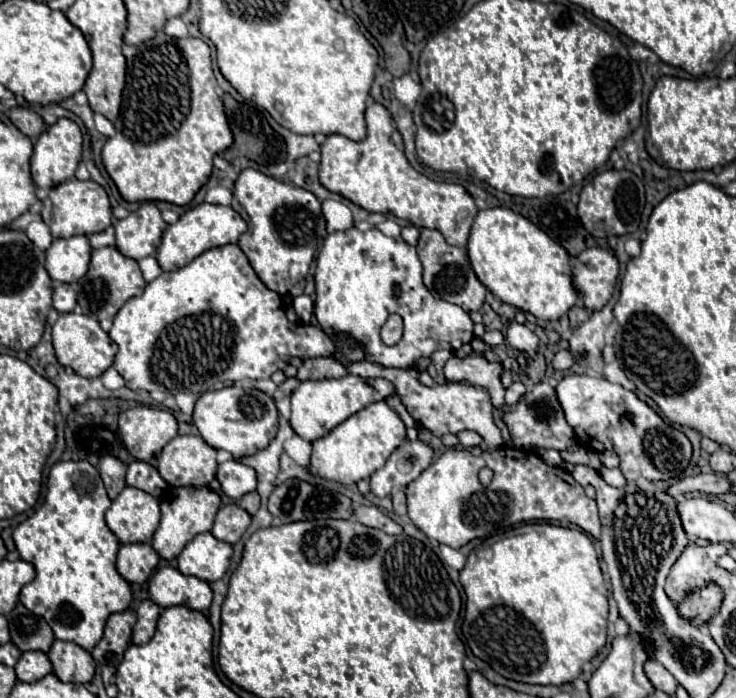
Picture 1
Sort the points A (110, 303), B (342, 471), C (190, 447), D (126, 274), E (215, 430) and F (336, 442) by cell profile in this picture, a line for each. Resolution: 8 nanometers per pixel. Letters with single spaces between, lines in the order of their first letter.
A D
B F
C
E

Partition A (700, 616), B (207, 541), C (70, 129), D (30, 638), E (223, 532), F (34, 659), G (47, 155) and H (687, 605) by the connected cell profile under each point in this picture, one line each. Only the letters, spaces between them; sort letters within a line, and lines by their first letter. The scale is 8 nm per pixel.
A H
B
C G
D
E
F

